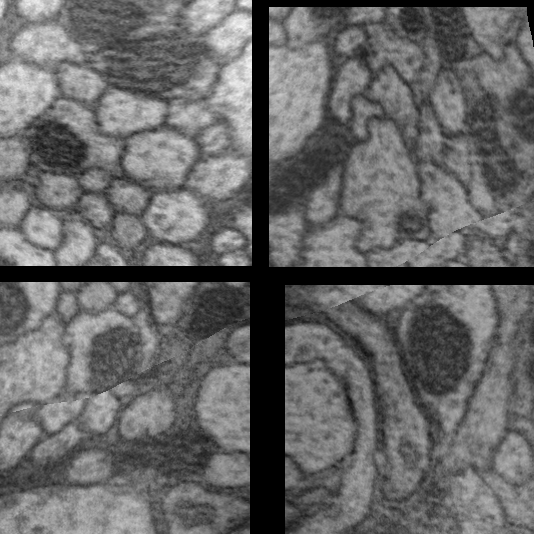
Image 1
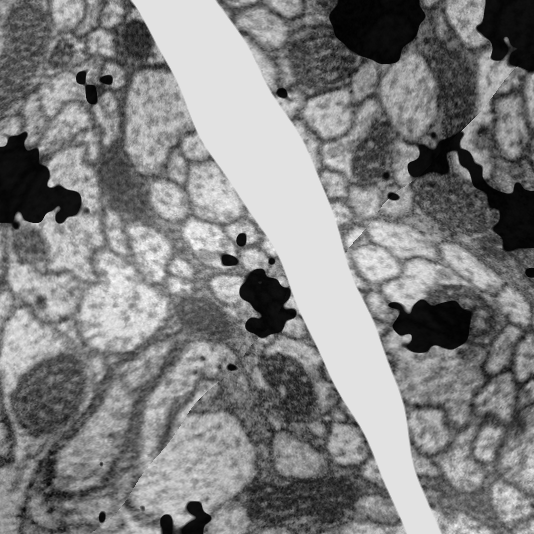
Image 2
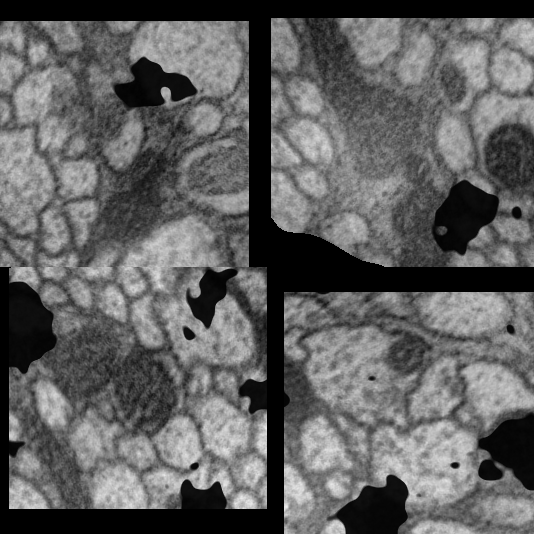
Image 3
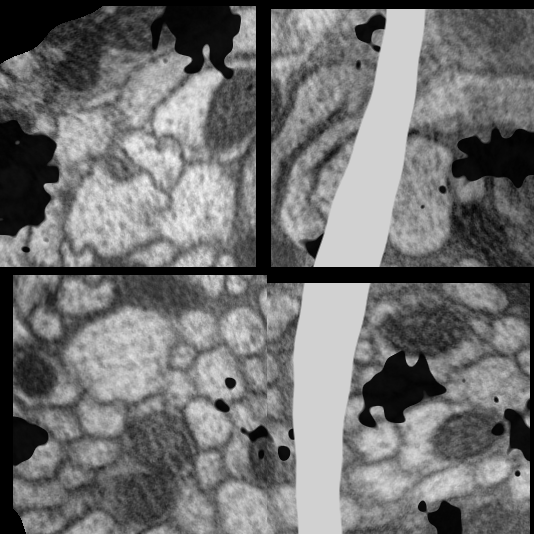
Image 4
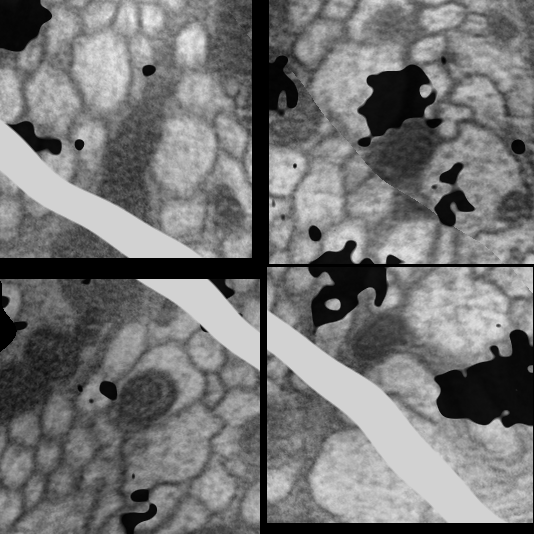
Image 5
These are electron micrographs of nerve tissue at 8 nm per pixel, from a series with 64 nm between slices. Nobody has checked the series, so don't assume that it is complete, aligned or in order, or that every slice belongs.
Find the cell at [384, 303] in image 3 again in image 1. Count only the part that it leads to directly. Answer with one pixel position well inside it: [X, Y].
[431, 137]

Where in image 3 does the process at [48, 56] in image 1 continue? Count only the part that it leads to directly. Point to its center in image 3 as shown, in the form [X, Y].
[89, 439]

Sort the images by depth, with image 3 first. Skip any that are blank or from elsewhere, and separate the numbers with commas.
3, 5, 2, 4, 1

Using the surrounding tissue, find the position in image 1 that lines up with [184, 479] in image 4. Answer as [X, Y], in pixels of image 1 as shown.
[88, 52]

